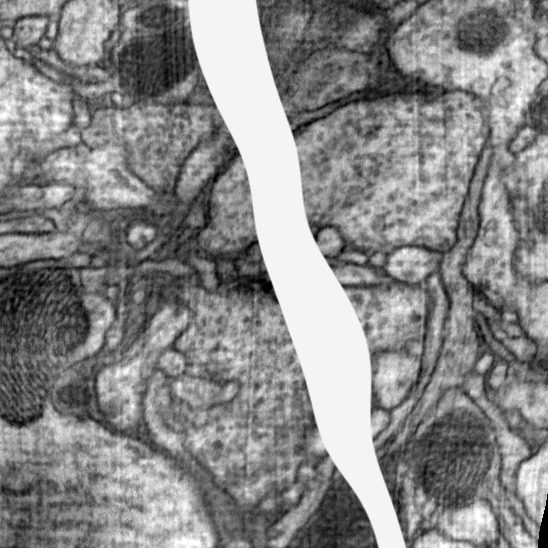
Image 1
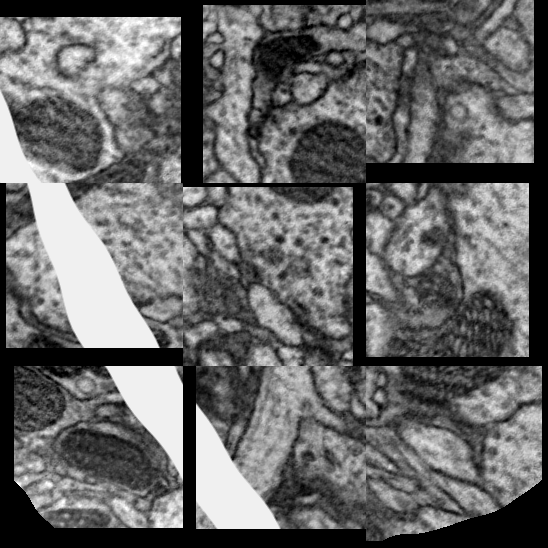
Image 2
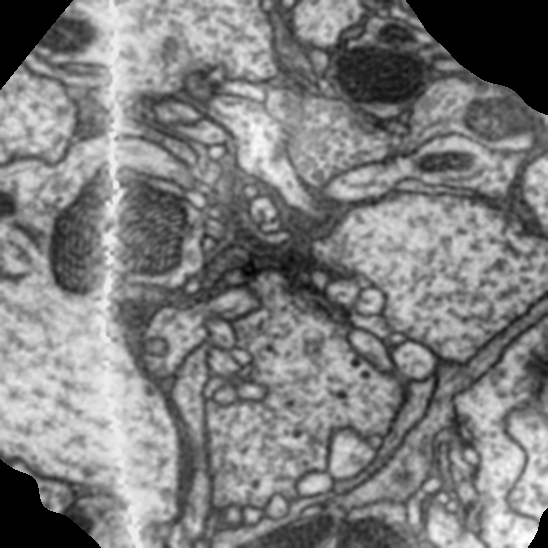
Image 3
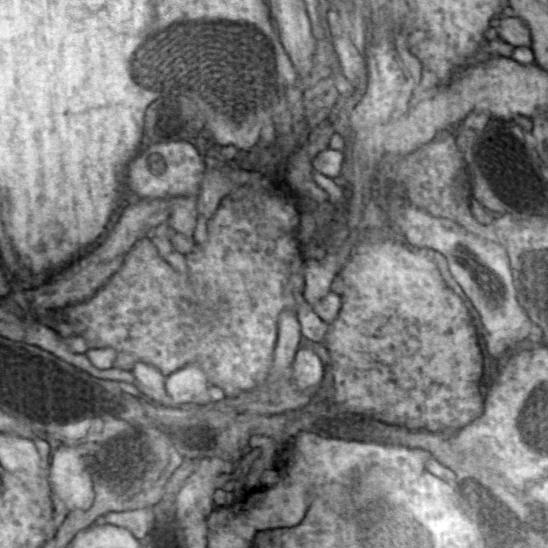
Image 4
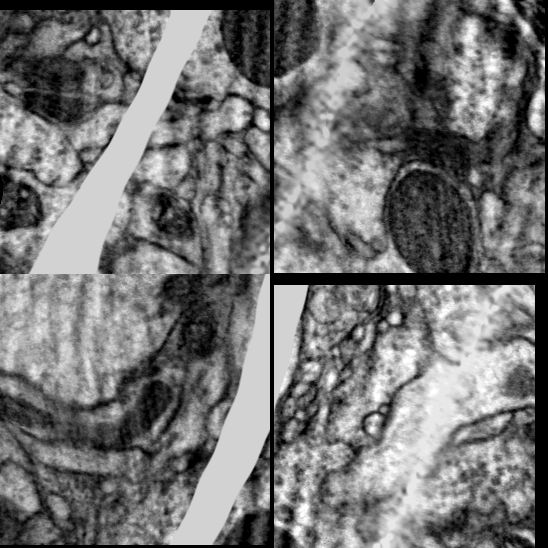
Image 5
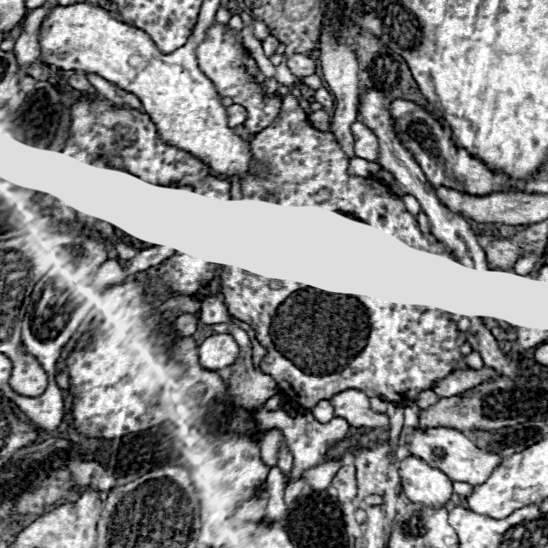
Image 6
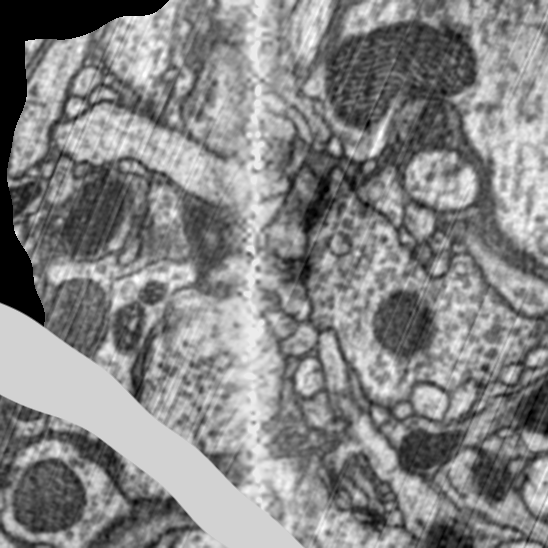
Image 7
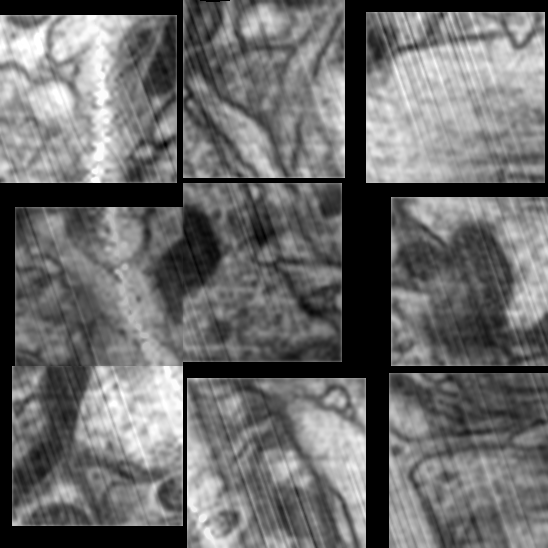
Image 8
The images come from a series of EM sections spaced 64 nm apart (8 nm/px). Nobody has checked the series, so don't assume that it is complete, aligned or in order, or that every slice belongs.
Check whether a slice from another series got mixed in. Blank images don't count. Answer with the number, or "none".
none

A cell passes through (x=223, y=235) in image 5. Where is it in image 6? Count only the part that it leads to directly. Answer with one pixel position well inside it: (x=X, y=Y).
(x=369, y=547)

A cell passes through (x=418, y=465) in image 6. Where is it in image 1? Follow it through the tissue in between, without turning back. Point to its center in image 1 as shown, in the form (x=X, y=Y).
(x=476, y=525)

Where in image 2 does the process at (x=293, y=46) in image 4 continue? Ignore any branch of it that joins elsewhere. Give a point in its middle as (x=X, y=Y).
(x=443, y=450)

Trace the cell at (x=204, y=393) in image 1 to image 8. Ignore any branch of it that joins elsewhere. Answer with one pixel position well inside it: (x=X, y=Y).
(x=292, y=244)

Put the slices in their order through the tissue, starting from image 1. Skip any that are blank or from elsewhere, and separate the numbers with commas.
1, 3, 4, 7, 2, 8, 6, 5

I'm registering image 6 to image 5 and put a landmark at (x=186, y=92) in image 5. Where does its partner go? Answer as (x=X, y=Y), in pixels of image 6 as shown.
(x=402, y=396)

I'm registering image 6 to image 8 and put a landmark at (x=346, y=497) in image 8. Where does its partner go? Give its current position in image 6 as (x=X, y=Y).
(x=139, y=92)

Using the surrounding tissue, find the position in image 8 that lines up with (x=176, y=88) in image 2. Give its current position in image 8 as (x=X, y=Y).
(x=47, y=287)

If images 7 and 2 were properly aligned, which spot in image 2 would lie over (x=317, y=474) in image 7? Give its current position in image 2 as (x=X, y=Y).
(x=142, y=123)

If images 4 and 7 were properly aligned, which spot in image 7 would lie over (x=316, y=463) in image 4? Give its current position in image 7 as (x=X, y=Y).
(x=302, y=481)

